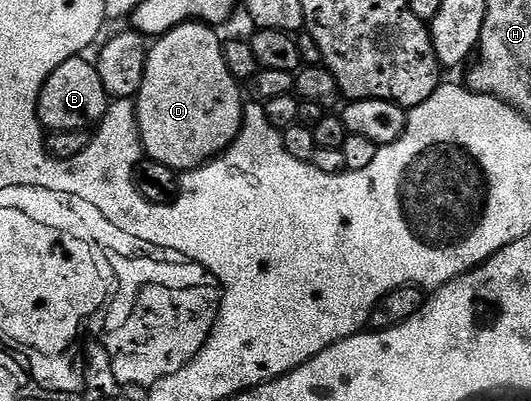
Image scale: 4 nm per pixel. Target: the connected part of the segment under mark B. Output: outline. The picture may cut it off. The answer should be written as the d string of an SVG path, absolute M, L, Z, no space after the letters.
M67 58L48 73L39 93L39 120L48 131L87 130L102 122L109 113L109 99L105 84L97 72L94 61L83 58Z

